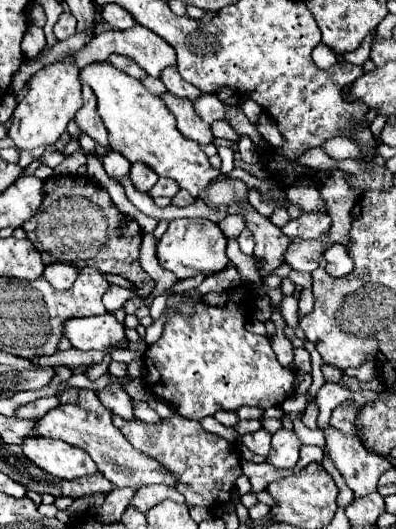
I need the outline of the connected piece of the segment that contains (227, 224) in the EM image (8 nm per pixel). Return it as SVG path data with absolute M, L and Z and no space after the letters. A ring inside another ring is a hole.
M227 215L221 223L219 223L221 231L225 233L227 239L237 239L239 233L245 229L245 223L243 223L243 217L241 215Z

